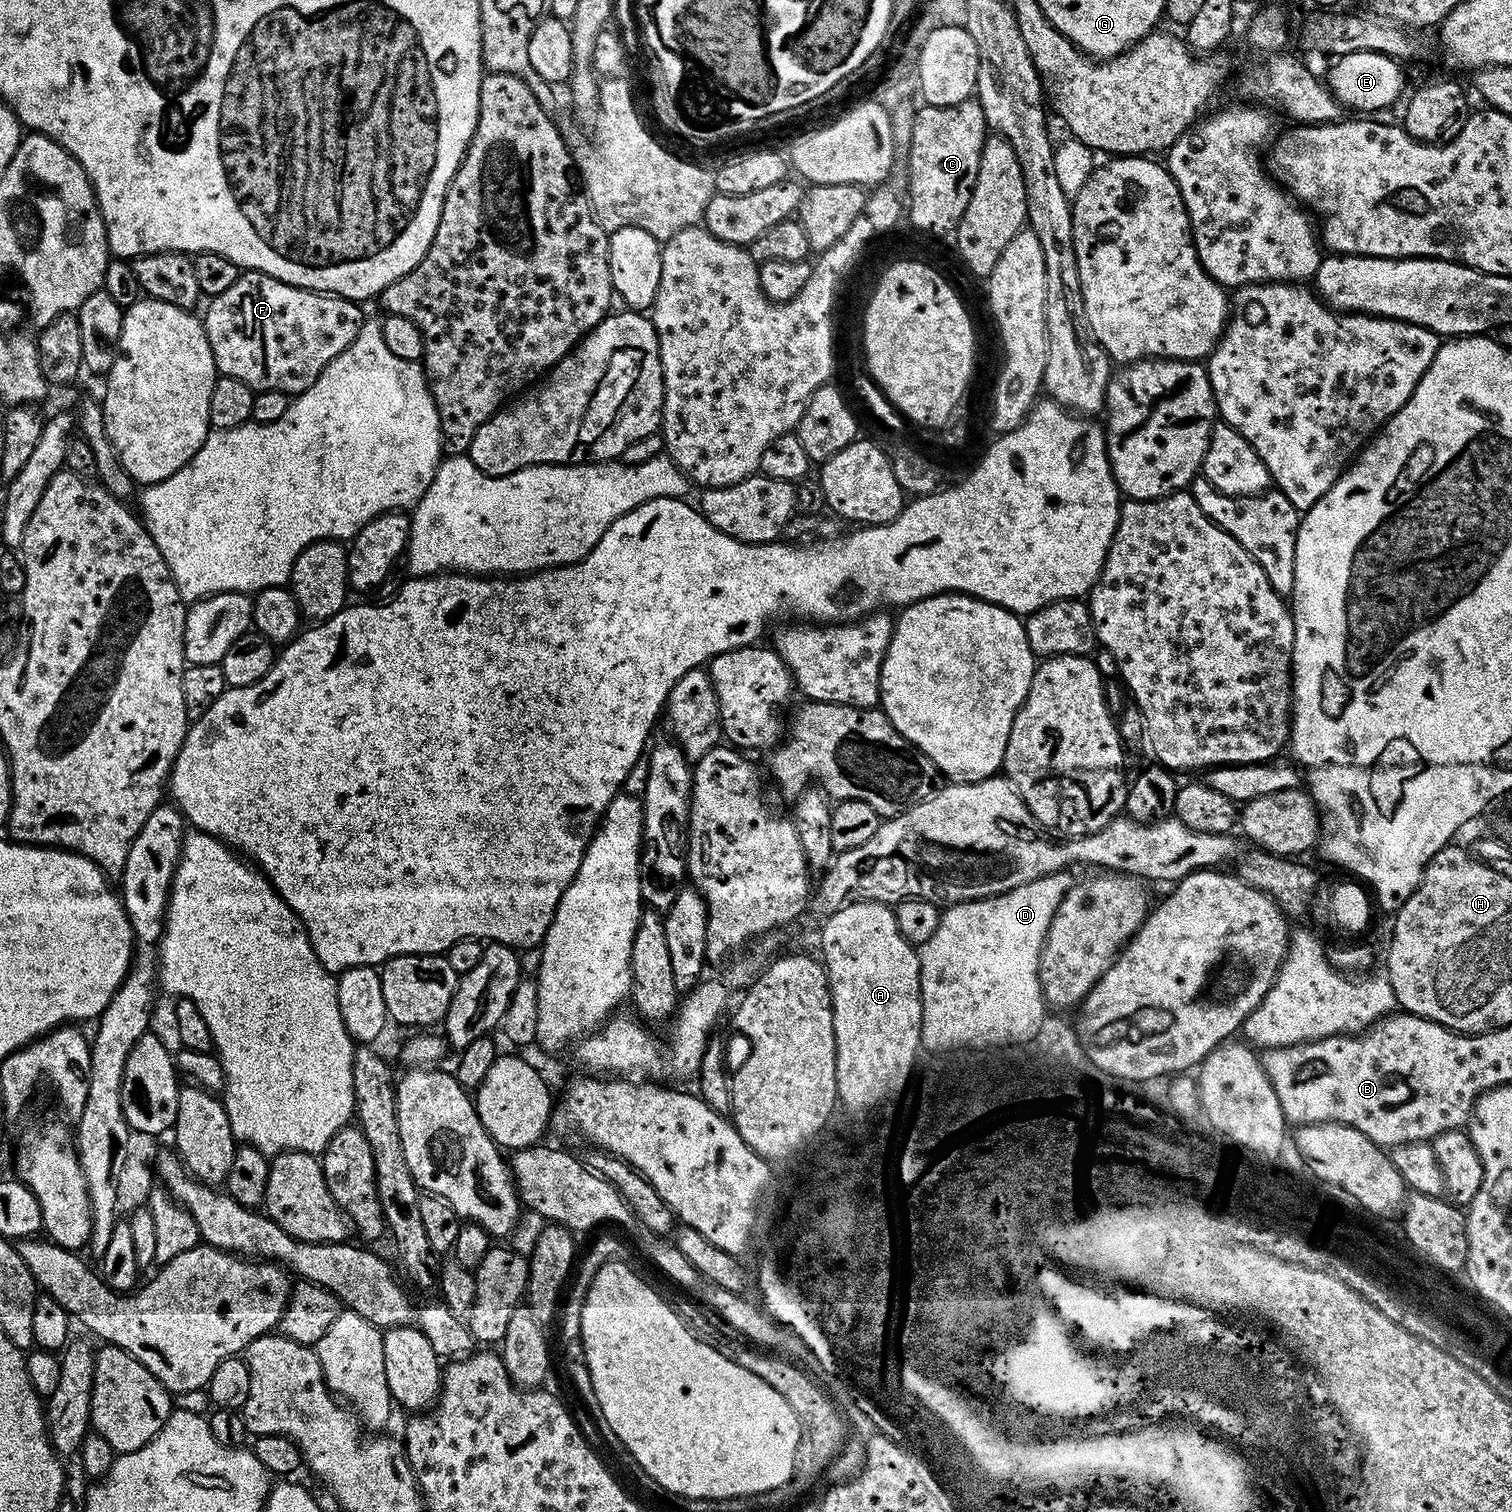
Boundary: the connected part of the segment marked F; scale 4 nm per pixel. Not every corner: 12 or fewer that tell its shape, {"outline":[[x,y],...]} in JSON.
{"outline":[[245,271],[209,304],[219,375],[314,383],[358,338],[357,301]]}

